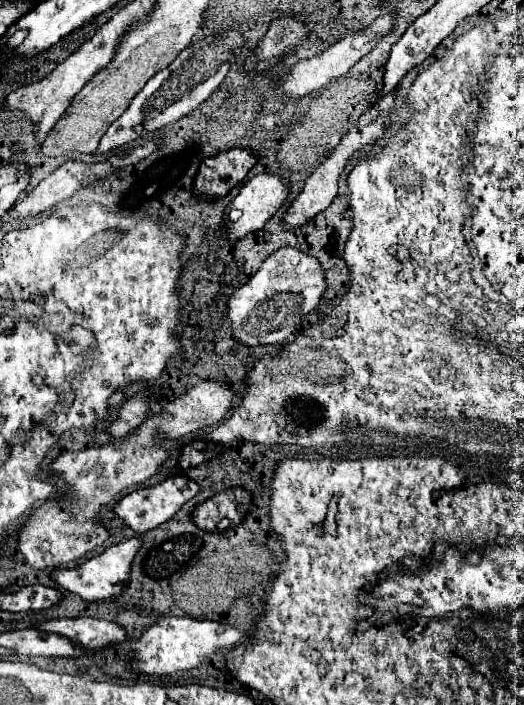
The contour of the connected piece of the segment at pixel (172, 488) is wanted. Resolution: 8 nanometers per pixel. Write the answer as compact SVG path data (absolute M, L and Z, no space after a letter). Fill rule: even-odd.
M173 475L173 477L165 479L163 483L157 483L153 487L143 487L143 489L137 489L137 491L125 495L113 507L113 513L123 521L123 525L131 527L135 533L145 533L149 529L159 527L167 519L171 519L181 509L181 505L185 501L189 501L189 499L193 499L197 495L197 491L199 491L199 485L195 481L191 481L185 475Z

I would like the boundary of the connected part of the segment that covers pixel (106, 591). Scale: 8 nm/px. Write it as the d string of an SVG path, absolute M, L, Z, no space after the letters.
M137 537L121 541L109 549L105 549L103 553L99 553L97 557L89 559L87 563L75 567L75 569L57 569L51 573L51 579L65 591L79 595L85 601L101 601L101 599L109 599L109 597L117 597L123 589L123 581L129 577L129 569L131 569L131 561L137 555L141 547L141 541Z

